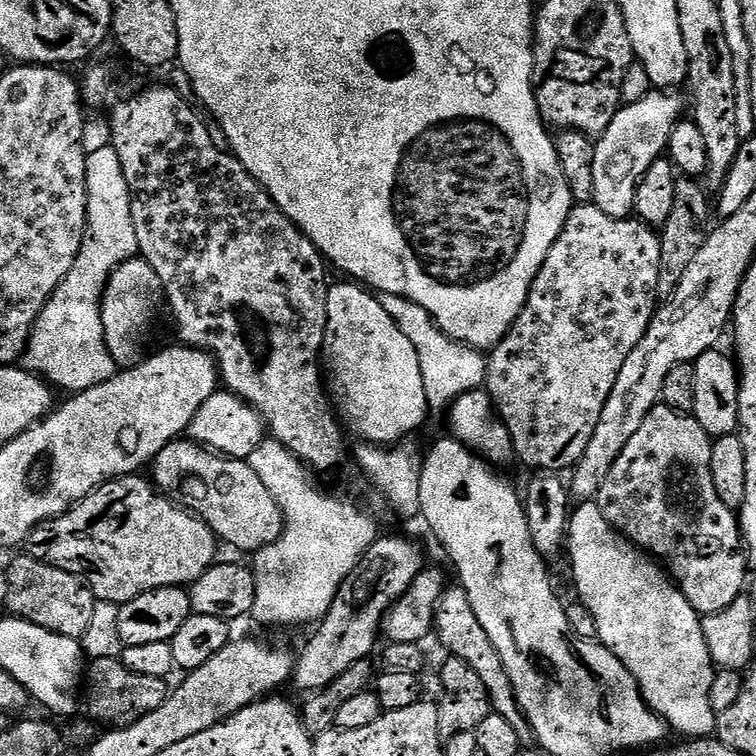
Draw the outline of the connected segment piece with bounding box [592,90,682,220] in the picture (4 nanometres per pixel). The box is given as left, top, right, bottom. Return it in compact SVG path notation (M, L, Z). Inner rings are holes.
M653 90L648 93L642 102L634 102L621 107L616 117L610 122L610 126L595 141L596 153L594 154L594 190L592 191L594 203L606 214L614 218L629 219L634 212L634 198L636 188L641 178L654 166L654 162L665 155L668 147L668 139L672 133L672 125L681 119L680 100L676 94L669 94L664 90Z

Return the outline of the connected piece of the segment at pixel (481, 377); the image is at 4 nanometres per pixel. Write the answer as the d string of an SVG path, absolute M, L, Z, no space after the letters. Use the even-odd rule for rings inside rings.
M379 293L382 310L390 314L394 326L410 338L410 343L418 354L418 366L422 366L422 386L426 386L428 407L433 413L443 413L452 401L463 392L475 392L485 383L488 374L488 361L479 347L463 344L450 338L434 322L418 302L410 302L398 294ZM481 352L481 353L480 353Z

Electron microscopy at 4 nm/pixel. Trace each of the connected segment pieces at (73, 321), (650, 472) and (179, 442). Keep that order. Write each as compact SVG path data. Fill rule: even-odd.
M105 146L105 148L96 148L93 152L91 149L87 153L86 194L88 195L88 226L84 230L82 250L78 250L78 258L74 266L70 266L70 274L66 274L58 290L46 302L42 314L32 328L28 347L25 348L22 357L23 367L27 371L43 378L57 389L65 388L68 394L85 392L94 386L102 386L102 382L116 375L118 369L106 346L106 334L102 326L104 291L114 269L128 260L137 259L140 251L138 234L134 234L134 218L130 214L132 191L128 188L126 174L122 174L122 162L115 148Z
M657 406L650 410L638 434L626 442L622 454L610 466L606 482L598 490L594 503L602 510L602 518L631 540L649 557L655 558L672 577L681 594L701 617L726 610L745 591L744 579L750 565L744 555L737 513L718 498L714 478L710 478L712 440L696 417L672 408Z
M177 438L167 444L156 459L151 461L151 479L157 489L164 495L172 497L182 508L195 512L204 520L210 530L215 534L217 541L229 544L240 552L255 554L259 548L270 546L280 538L284 532L286 523L285 509L278 502L274 502L274 494L262 486L262 478L254 474L247 460L233 460L231 456L221 456L220 453L205 448L203 444L197 444L188 438Z

